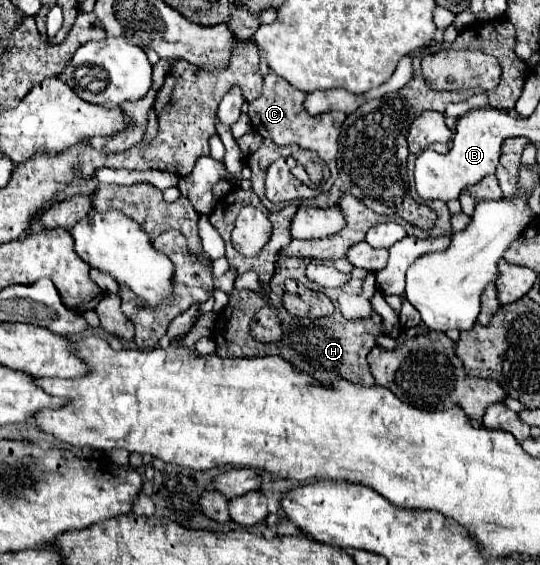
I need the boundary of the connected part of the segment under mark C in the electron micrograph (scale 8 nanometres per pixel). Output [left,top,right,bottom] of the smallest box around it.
[248,71,346,179]

